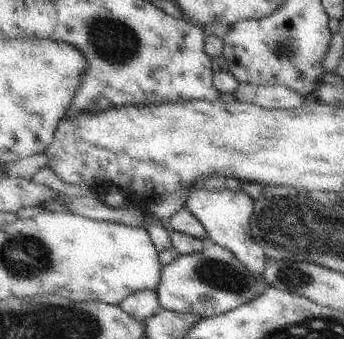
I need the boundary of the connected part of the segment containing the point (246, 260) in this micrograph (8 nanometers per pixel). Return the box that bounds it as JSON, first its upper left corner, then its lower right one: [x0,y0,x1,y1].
[186,189,268,279]

